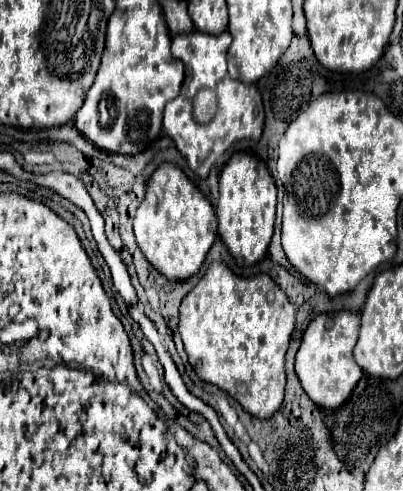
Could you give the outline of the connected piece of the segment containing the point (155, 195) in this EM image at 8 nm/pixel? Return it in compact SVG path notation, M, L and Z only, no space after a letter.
M162 163L146 183L146 197L134 217L134 235L144 257L170 281L198 273L218 237L218 219L208 197L174 163Z

